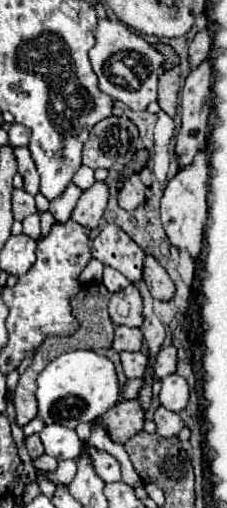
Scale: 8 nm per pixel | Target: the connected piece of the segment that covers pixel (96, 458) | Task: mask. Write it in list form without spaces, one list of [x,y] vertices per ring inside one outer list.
[[[90,449],[90,457],[94,461],[94,469],[100,475],[100,479],[104,483],[114,483],[114,481],[122,481],[122,473],[120,473],[120,463],[108,455],[106,451],[98,451],[98,449]]]

